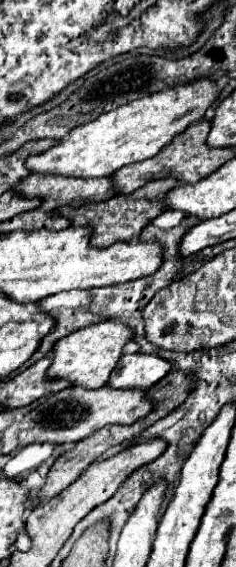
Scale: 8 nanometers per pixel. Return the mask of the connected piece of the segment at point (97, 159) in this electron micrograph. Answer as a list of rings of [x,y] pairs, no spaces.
[[[196,79],[188,85],[180,85],[178,89],[168,89],[162,93],[154,93],[142,99],[136,99],[132,103],[126,103],[114,111],[108,111],[104,115],[100,115],[94,121],[88,121],[84,125],[78,125],[74,129],[70,129],[70,133],[66,137],[62,137],[60,141],[56,141],[54,147],[50,147],[44,153],[32,155],[26,159],[26,167],[30,173],[52,173],[52,175],[64,175],[64,177],[108,177],[114,171],[118,171],[124,165],[136,163],[136,161],[144,161],[154,157],[164,145],[168,145],[172,141],[172,137],[176,133],[182,133],[190,123],[200,121],[206,113],[206,109],[212,105],[212,101],[218,97],[218,89],[216,83],[210,79]]]

